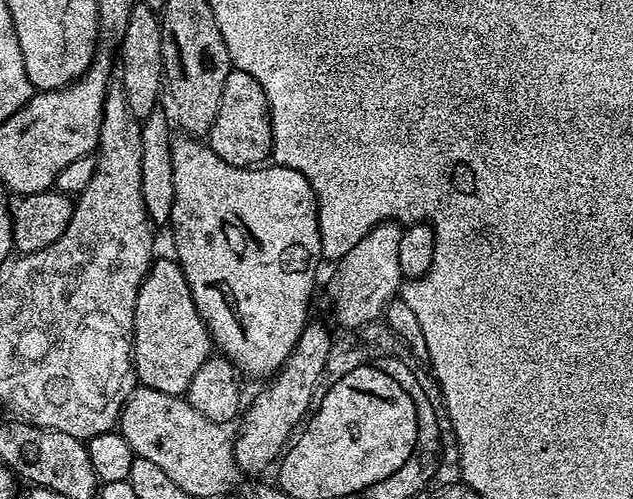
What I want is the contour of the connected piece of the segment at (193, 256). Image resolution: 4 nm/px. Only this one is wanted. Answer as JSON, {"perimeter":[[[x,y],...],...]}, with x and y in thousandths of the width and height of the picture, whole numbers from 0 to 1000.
{"perimeter":[[[281,273],[272,289],[272,329],[275,331],[275,407],[272,433],[265,447],[265,463],[275,475],[273,515],[283,537],[291,545],[291,561],[297,561],[297,577],[303,577],[303,597],[310,601],[310,617],[322,641],[332,667],[332,683],[348,699],[349,715],[368,729],[378,743],[382,741],[395,758],[425,760],[444,741],[455,721],[461,697],[477,671],[477,659],[487,651],[490,629],[490,595],[496,589],[496,555],[502,549],[502,525],[509,517],[506,489],[506,457],[502,455],[502,403],[493,385],[493,369],[480,361],[474,345],[461,337],[449,337],[438,329],[415,329],[406,337],[368,333],[354,329],[341,305],[324,285],[299,273]]]}

